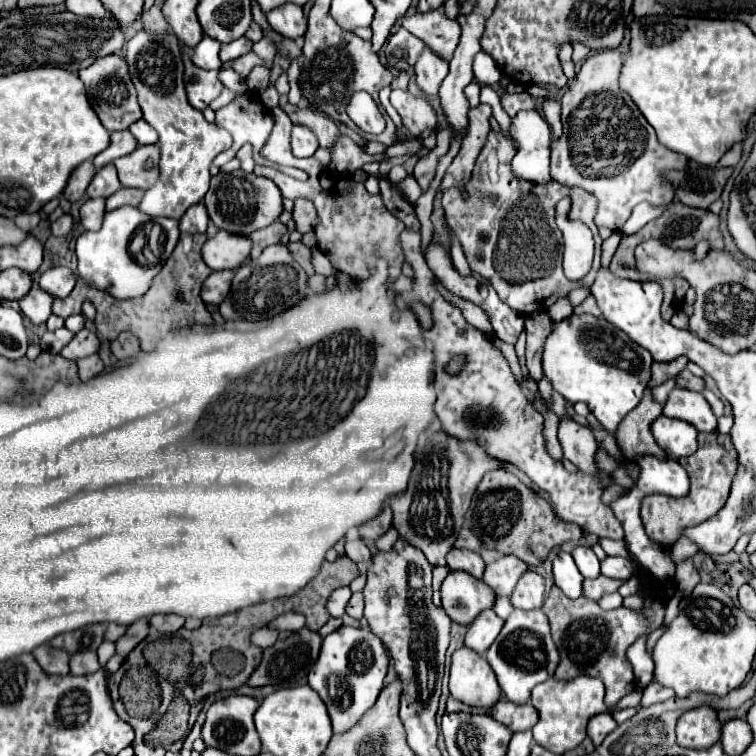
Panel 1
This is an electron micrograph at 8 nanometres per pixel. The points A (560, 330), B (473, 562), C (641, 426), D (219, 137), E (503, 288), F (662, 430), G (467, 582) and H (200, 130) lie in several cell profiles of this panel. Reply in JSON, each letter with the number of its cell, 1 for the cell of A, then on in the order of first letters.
{"A":1,"B":2,"C":3,"D":4,"E":5,"F":6,"G":7,"H":4}

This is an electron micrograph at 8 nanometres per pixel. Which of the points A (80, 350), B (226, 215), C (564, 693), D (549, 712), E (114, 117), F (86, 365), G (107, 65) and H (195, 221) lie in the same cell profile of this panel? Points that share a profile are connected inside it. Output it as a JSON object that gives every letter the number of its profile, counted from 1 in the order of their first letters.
{"A":1,"B":2,"C":3,"D":3,"E":4,"F":5,"G":4,"H":6}

